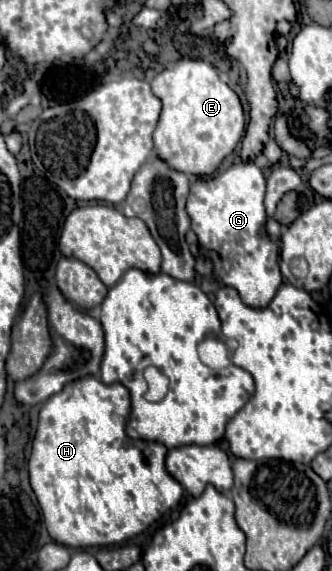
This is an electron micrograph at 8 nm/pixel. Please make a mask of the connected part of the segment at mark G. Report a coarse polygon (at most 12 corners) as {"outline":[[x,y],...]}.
{"outline":[[241,162],[191,184],[191,230],[245,304],[281,284],[265,176]]}

